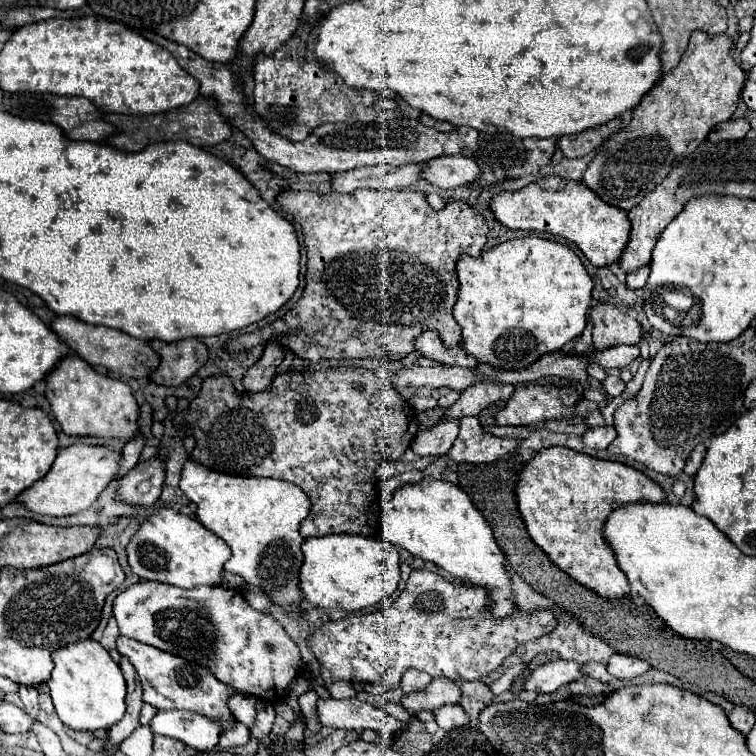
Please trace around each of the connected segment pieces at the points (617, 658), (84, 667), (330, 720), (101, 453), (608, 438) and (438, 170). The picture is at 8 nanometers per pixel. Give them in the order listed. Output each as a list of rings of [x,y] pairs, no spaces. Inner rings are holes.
[[[612,654],[608,660],[608,672],[620,680],[632,680],[636,676],[642,676],[650,664],[644,660],[632,658],[632,656],[622,656],[622,654]]]
[[[88,638],[68,644],[66,648],[56,650],[52,660],[54,670],[50,678],[50,696],[64,726],[84,732],[94,732],[100,728],[108,730],[124,716],[126,682],[118,664],[110,658],[100,642]]]
[[[358,698],[318,700],[318,716],[320,716],[322,726],[356,730],[358,734],[366,729],[374,730],[380,734],[396,734],[398,730],[406,728],[406,724],[400,724],[390,714],[380,710],[378,706],[372,706],[372,704],[362,702]]]
[[[72,444],[58,452],[50,472],[42,480],[38,480],[34,488],[28,488],[18,500],[24,502],[26,508],[30,508],[32,512],[48,516],[68,516],[86,510],[98,500],[98,496],[108,488],[108,484],[116,480],[120,460],[122,452],[116,452],[108,446]]]
[[[600,426],[600,428],[588,428],[582,436],[582,442],[588,448],[606,448],[616,438],[616,430],[612,426]]]
[[[440,156],[428,162],[422,178],[438,188],[458,188],[480,178],[480,168],[466,156]]]

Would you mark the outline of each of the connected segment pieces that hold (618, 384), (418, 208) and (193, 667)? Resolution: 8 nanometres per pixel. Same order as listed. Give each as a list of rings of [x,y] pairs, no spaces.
[[[608,376],[606,382],[602,384],[606,388],[606,392],[614,398],[614,396],[622,396],[626,390],[626,384],[620,380],[620,376]]]
[[[358,188],[354,192],[348,192],[348,194],[340,194],[340,192],[330,192],[330,194],[320,194],[320,192],[280,192],[278,198],[276,198],[278,206],[290,214],[296,224],[302,226],[302,236],[304,236],[304,242],[306,242],[306,256],[308,256],[308,262],[306,262],[306,288],[302,292],[302,298],[296,302],[295,307],[280,320],[276,320],[269,326],[264,328],[258,328],[250,334],[242,334],[234,340],[230,340],[224,348],[230,350],[230,352],[238,352],[238,350],[246,350],[246,348],[254,348],[256,344],[266,344],[266,350],[262,354],[262,358],[246,370],[244,378],[242,378],[242,386],[244,386],[244,392],[262,392],[266,390],[272,380],[274,380],[274,374],[276,374],[276,366],[282,362],[284,354],[282,354],[282,346],[292,350],[296,356],[300,358],[308,358],[312,362],[318,362],[318,360],[330,360],[330,358],[382,358],[382,360],[402,360],[406,354],[410,354],[414,350],[414,340],[418,334],[422,334],[424,330],[438,330],[444,344],[446,346],[458,346],[460,342],[460,328],[456,324],[456,320],[452,318],[452,308],[456,304],[456,296],[458,296],[458,278],[456,278],[456,260],[460,254],[470,254],[470,256],[480,256],[482,254],[482,248],[486,244],[486,232],[488,232],[488,226],[486,222],[482,220],[482,216],[474,210],[468,208],[466,202],[448,202],[446,208],[442,212],[434,212],[430,208],[430,204],[426,202],[426,194],[424,192],[418,192],[414,188],[406,188],[406,190],[374,190],[374,188]]]
[[[118,636],[116,650],[136,668],[140,682],[142,682],[142,688],[144,688],[142,698],[146,704],[152,704],[158,710],[178,708],[178,710],[200,712],[202,716],[216,722],[222,728],[222,732],[236,726],[236,718],[234,718],[232,710],[228,708],[228,700],[238,692],[234,688],[230,688],[230,684],[224,684],[222,680],[218,680],[210,668],[188,662],[180,656],[174,656],[174,654],[158,650],[154,646],[136,642],[136,640],[126,638],[126,636]]]

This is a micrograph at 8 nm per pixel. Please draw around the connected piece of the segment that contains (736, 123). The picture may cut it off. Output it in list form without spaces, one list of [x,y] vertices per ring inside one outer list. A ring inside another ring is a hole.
[[[740,118],[740,120],[728,120],[728,122],[718,124],[718,126],[710,132],[708,140],[710,140],[710,142],[740,140],[740,138],[744,138],[744,136],[748,134],[748,130],[750,130],[750,122],[748,122],[746,118]]]

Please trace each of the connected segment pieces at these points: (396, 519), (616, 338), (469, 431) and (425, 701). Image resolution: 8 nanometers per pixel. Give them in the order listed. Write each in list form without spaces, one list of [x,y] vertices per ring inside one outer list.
[[[426,478],[418,484],[396,490],[382,508],[381,537],[398,548],[408,550],[416,558],[436,564],[454,578],[484,588],[488,592],[488,608],[494,618],[502,620],[520,608],[512,592],[512,576],[504,568],[504,552],[498,548],[484,516],[458,486]]]
[[[598,304],[590,310],[590,320],[594,324],[594,348],[604,350],[618,344],[638,344],[640,342],[640,324],[618,310],[612,304]]]
[[[462,418],[460,434],[446,456],[454,462],[494,462],[506,454],[512,454],[516,448],[516,440],[498,438],[484,432],[478,418]]]
[[[434,678],[424,690],[416,694],[408,694],[402,698],[402,706],[410,712],[422,712],[422,710],[436,710],[444,704],[458,704],[462,696],[462,690],[454,680],[446,678]]]

